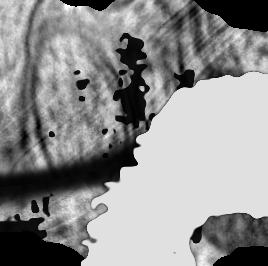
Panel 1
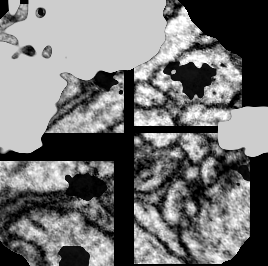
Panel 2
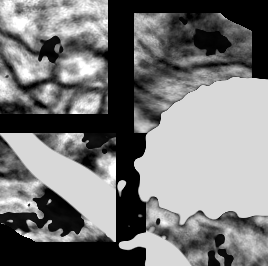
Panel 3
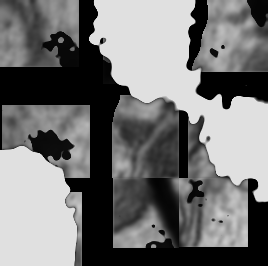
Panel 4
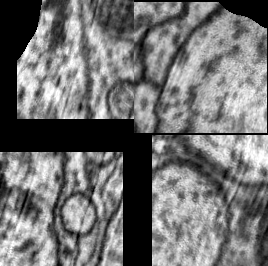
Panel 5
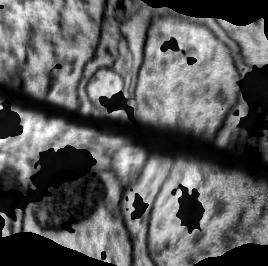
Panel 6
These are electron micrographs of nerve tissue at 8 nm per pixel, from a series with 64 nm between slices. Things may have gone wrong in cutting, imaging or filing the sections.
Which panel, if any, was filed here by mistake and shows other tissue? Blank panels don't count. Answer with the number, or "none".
2

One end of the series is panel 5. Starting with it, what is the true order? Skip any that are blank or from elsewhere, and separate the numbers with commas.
5, 6, 3, 4, 1

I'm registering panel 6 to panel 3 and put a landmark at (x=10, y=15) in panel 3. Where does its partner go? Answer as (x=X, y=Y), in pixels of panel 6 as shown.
(x=160, y=251)

